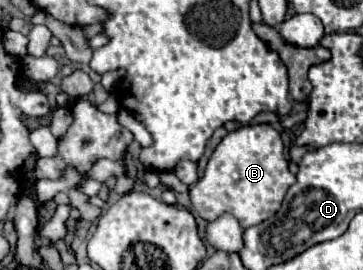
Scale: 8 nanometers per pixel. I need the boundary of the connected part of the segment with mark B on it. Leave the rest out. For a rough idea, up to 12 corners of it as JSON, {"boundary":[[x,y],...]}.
{"boundary":[[230,131],[190,201],[204,221],[246,229],[280,209],[296,183],[280,133]]}

